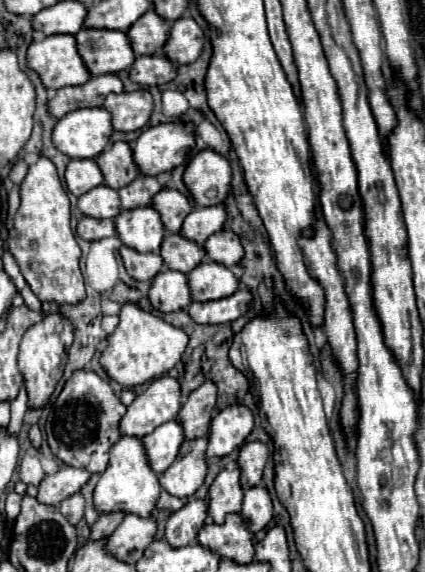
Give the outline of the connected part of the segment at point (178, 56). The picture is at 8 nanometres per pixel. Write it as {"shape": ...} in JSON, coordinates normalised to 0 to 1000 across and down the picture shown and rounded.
{"shape":[[[440,28],[412,35],[398,73],[388,77],[384,91],[412,112],[449,112],[473,98],[478,77],[482,77],[478,49],[449,28]]]}

